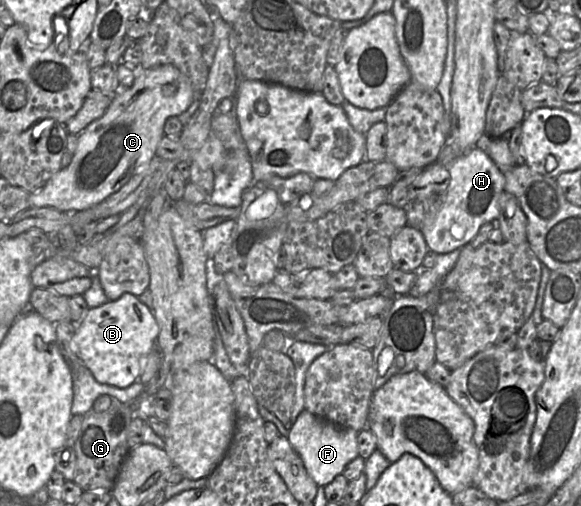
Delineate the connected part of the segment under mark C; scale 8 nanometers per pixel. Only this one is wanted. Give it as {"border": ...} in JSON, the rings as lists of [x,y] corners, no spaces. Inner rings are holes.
{"border":[[[171,64],[149,69],[136,68],[133,84],[118,90],[106,112],[78,135],[78,146],[70,165],[58,171],[40,190],[30,194],[30,207],[52,207],[60,212],[90,209],[121,189],[134,174],[151,163],[164,136],[166,120],[171,116],[178,117],[192,104],[194,91],[187,76]]]}

